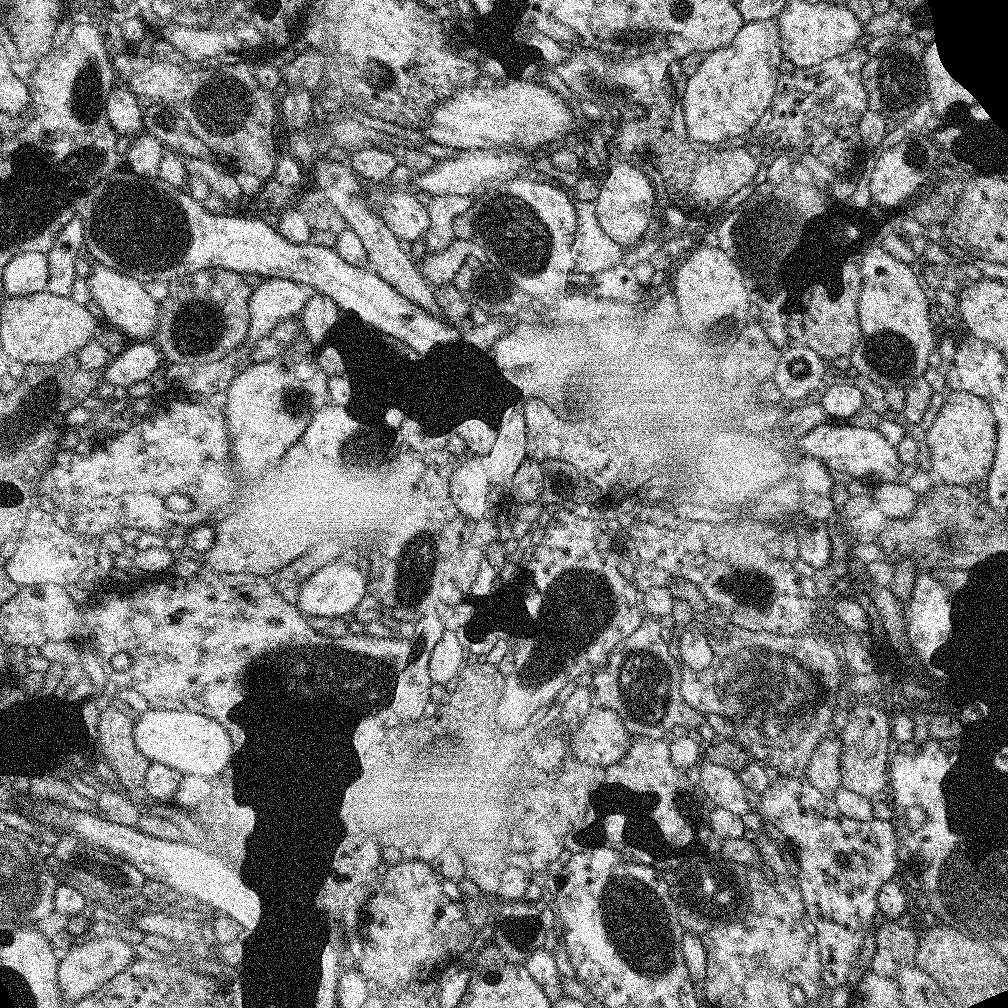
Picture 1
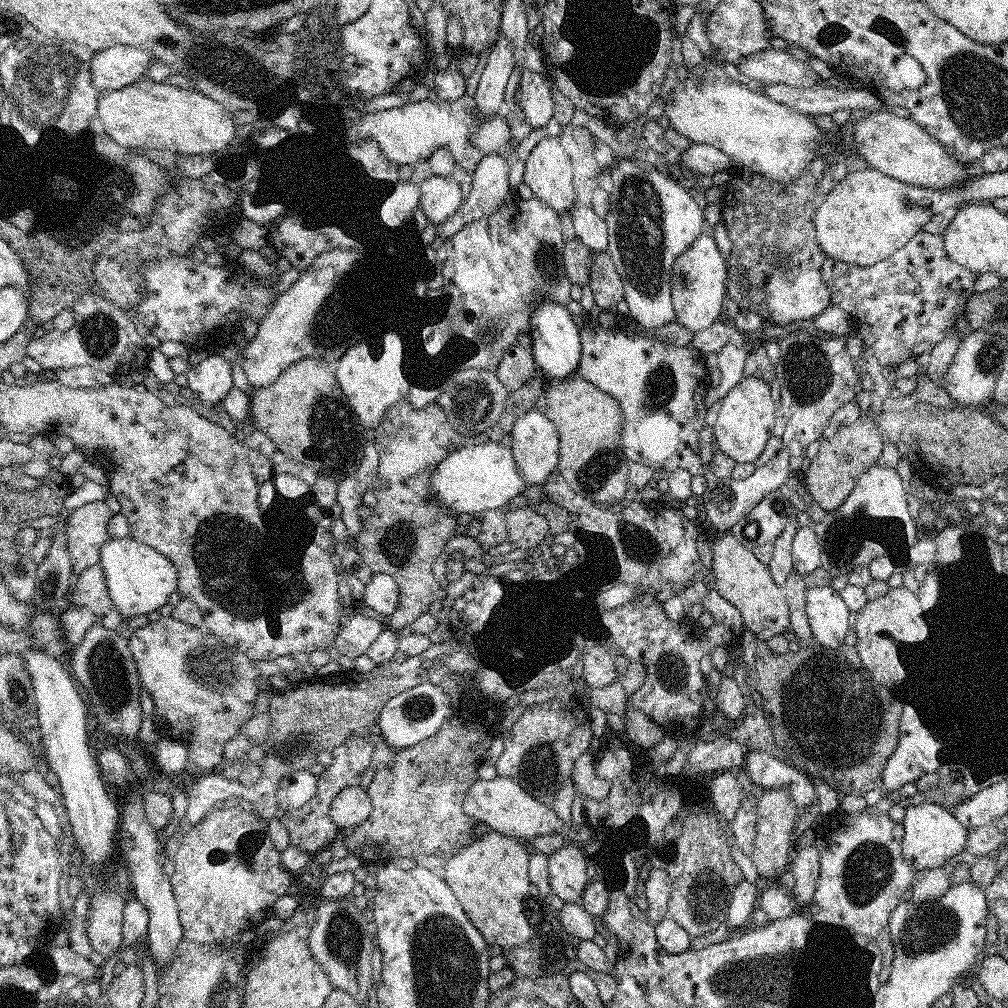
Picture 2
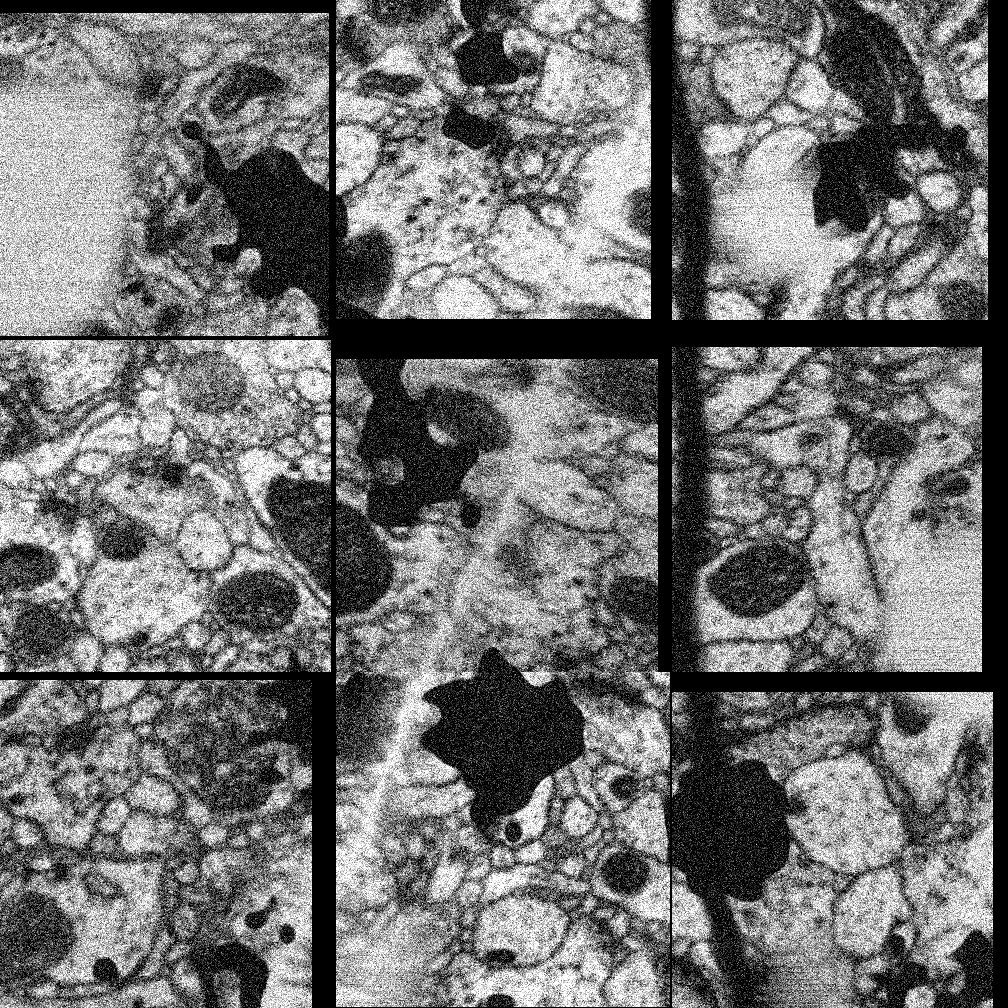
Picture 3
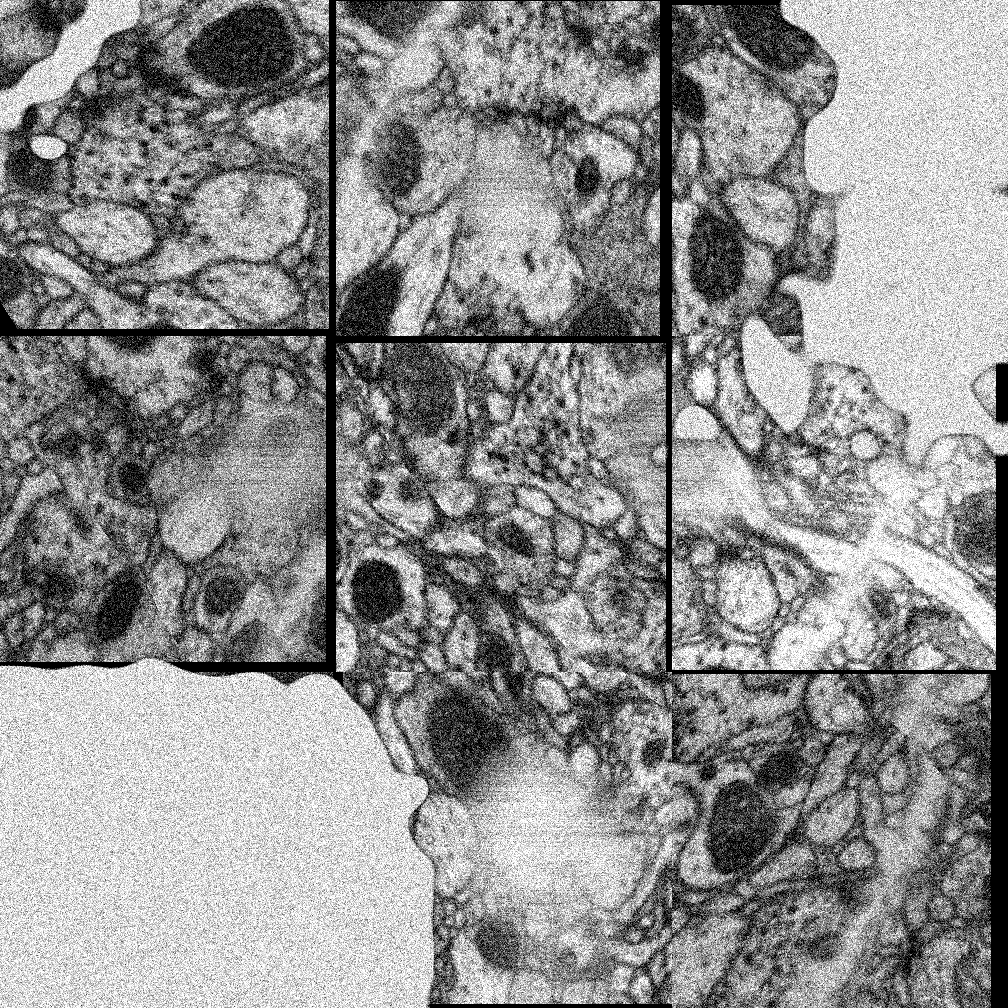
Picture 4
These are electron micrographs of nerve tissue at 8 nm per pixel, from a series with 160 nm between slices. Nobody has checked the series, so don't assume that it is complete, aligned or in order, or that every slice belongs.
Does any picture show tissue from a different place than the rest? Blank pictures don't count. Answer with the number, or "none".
none

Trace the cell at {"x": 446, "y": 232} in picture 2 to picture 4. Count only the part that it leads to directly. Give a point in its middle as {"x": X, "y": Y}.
{"x": 892, "y": 773}

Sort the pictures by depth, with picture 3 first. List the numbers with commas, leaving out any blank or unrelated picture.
3, 1, 4, 2

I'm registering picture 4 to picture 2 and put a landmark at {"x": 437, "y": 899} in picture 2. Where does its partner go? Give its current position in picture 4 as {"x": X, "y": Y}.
{"x": 797, "y": 80}

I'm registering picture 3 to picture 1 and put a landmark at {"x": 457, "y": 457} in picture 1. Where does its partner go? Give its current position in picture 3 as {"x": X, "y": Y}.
{"x": 588, "y": 463}

